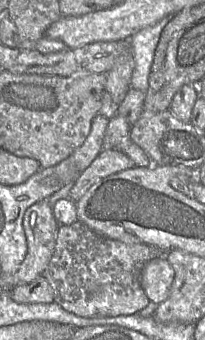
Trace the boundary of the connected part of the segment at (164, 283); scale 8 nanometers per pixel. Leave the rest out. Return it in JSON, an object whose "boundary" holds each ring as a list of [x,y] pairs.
{"boundary":[[[165,256],[156,257],[145,264],[140,282],[150,302],[161,304],[171,290],[175,272]]]}

